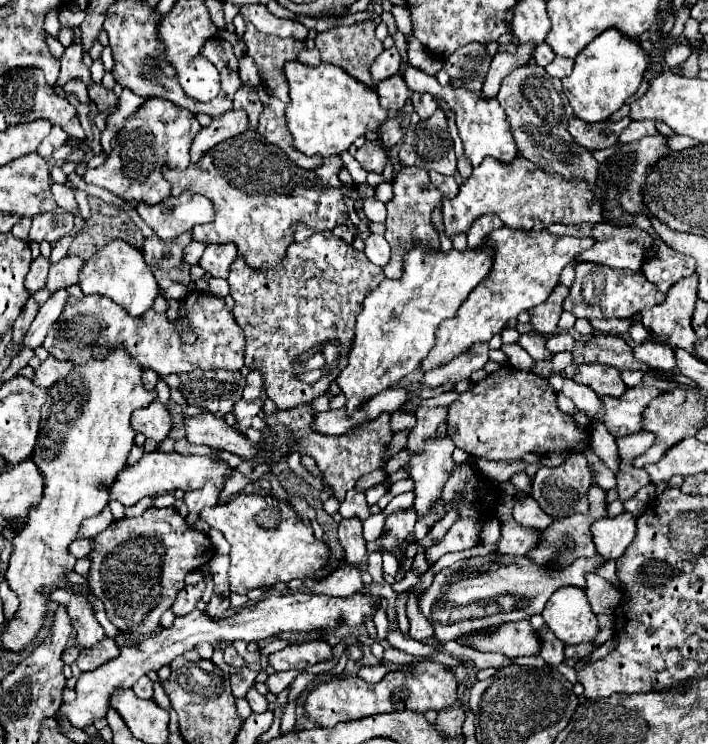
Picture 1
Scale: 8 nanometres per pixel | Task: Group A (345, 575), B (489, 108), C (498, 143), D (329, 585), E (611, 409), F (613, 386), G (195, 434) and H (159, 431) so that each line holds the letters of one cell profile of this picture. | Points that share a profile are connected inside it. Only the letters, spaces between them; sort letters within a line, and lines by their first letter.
A D
B C
E
F
G
H

